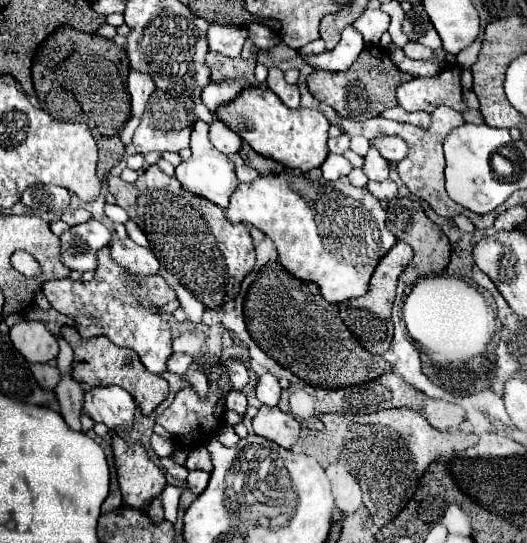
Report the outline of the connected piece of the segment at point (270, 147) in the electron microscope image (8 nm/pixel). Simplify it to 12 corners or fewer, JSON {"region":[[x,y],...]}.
{"region":[[244,89],[214,117],[256,153],[310,171],[328,157],[328,119]]}

